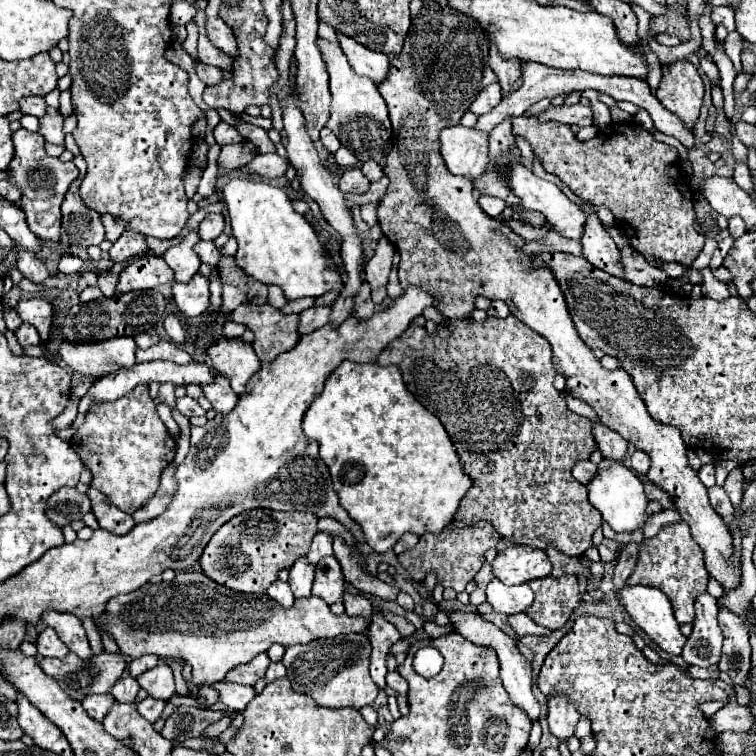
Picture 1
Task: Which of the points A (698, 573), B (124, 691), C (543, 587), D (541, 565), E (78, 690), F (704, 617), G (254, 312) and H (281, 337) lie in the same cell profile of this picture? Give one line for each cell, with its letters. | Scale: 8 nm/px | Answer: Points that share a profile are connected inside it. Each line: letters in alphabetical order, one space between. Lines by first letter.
A
B
C
D
E
F
G H

